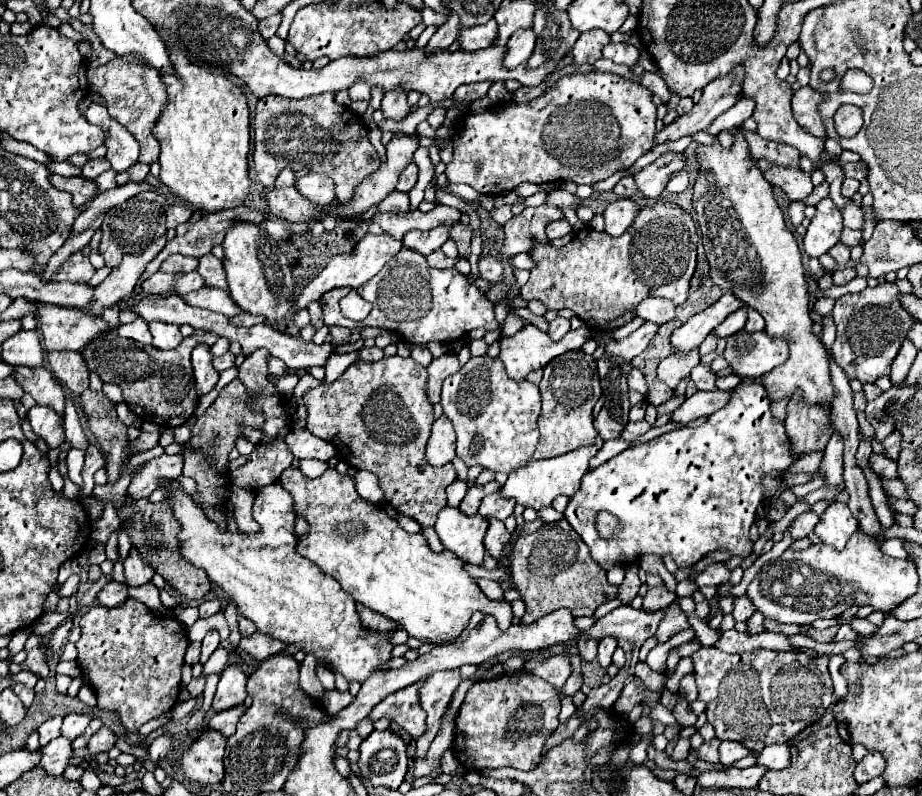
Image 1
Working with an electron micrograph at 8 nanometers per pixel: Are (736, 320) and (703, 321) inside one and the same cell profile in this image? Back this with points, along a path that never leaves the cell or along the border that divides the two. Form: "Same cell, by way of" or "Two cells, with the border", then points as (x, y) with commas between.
Two cells, with the border (715, 331), (715, 329), (730, 314), (732, 314), (732, 312), (735, 312), (736, 310), (738, 310), (738, 308), (742, 308), (742, 306), (745, 305)

